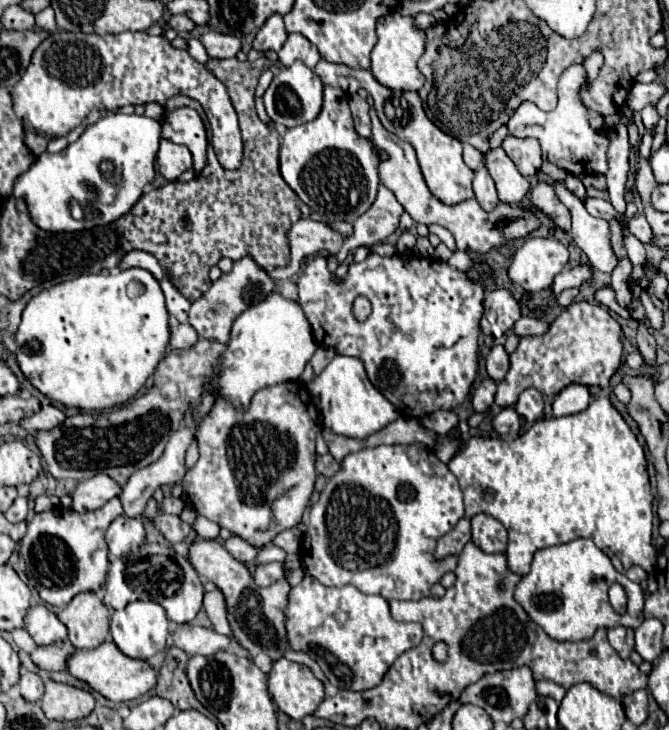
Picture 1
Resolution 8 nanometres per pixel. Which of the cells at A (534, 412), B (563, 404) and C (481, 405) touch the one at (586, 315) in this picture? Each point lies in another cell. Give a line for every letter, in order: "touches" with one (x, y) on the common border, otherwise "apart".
A: touches (526, 389)
B: touches (571, 383)
C: touches (494, 394)

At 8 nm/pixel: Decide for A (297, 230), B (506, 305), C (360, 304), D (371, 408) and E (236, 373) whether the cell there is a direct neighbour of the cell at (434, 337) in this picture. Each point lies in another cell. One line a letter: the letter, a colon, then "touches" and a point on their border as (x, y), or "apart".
A: touches (305, 259)
B: touches (481, 315)
C: touches (352, 308)
D: touches (372, 383)
E: touches (308, 323)

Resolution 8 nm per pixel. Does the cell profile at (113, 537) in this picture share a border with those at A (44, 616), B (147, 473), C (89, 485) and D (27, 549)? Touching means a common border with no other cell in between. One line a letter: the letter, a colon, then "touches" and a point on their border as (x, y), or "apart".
A: apart
B: touches (131, 516)
C: apart
D: touches (105, 533)

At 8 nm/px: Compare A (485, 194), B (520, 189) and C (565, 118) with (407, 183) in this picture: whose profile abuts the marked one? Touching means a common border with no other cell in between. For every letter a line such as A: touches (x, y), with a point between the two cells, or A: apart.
A: touches (484, 209)
B: touches (508, 203)
C: apart

